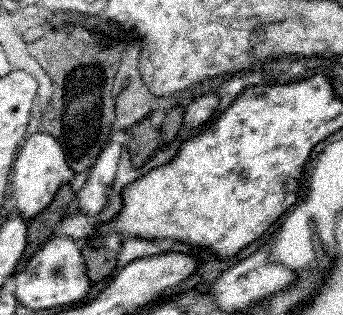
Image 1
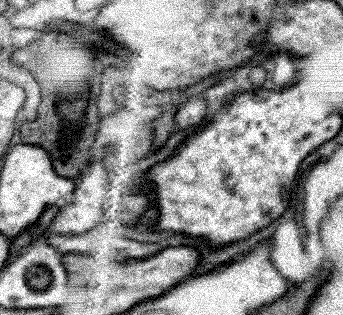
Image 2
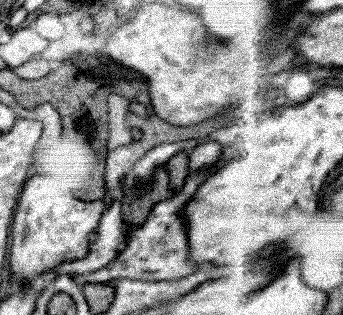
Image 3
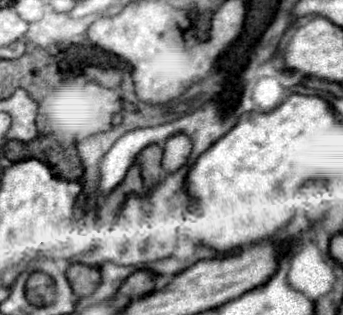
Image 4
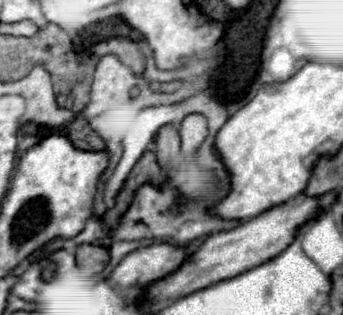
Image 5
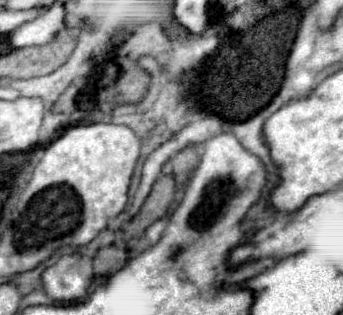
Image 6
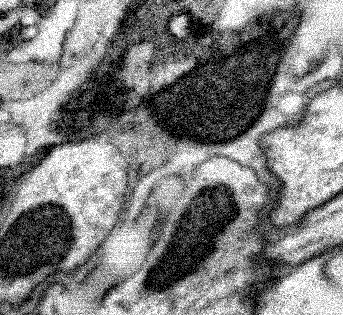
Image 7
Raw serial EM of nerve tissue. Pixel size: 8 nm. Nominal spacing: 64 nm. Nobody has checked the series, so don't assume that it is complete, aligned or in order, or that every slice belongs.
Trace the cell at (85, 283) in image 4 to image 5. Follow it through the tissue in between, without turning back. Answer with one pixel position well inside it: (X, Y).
(91, 259)

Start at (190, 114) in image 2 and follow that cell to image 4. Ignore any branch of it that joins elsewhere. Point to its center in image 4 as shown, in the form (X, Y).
(176, 151)

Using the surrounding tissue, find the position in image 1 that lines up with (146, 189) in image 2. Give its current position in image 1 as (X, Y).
(161, 193)

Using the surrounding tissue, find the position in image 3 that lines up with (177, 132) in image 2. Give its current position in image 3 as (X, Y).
(187, 167)

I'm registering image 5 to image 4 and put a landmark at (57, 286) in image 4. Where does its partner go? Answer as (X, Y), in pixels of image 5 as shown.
(64, 265)

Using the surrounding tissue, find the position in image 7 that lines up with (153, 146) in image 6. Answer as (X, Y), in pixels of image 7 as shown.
(140, 165)

